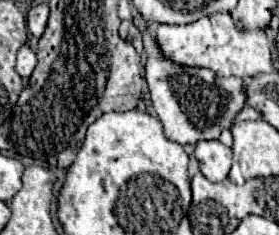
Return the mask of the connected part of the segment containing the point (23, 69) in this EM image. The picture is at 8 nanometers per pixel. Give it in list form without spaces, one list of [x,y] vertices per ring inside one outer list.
[[[23,45],[21,51],[17,53],[17,73],[23,77],[23,79],[29,79],[33,69],[37,67],[37,55],[29,49],[29,45]]]

